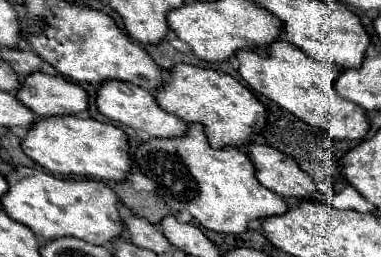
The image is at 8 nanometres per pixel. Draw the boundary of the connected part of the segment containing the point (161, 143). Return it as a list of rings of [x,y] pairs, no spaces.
[[[187,123],[187,131],[173,139],[147,139],[133,149],[133,161],[149,179],[155,181],[157,197],[173,211],[189,211],[205,229],[217,233],[243,233],[251,219],[265,219],[271,215],[283,215],[289,207],[287,203],[267,187],[263,187],[257,177],[249,157],[239,147],[215,149],[209,145],[201,123]]]

